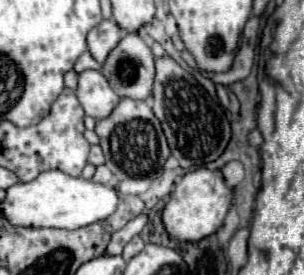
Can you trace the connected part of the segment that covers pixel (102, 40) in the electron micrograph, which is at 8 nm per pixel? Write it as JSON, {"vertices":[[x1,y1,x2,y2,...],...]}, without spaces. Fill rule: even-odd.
{"vertices":[[105,19,87,35,89,53,93,55,93,59,97,63,103,65,103,61,107,59,107,53,111,53,111,49,115,49,115,45,121,41,121,37,123,37,123,31,119,29,119,25,113,19]]}

